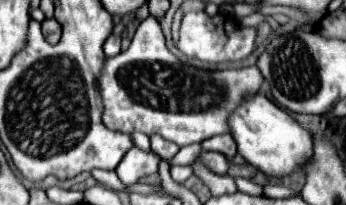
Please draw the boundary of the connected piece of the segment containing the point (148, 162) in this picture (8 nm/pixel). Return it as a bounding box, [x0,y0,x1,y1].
[116,146,160,186]

